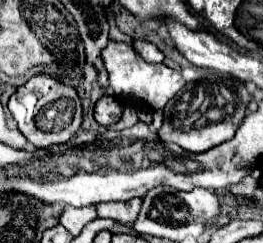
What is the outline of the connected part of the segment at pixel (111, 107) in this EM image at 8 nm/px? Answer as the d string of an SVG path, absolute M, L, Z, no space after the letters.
M105 95L97 101L95 105L95 121L99 125L105 125L105 127L111 127L115 125L119 119L121 119L121 113L123 113L123 101L113 97L113 95Z

